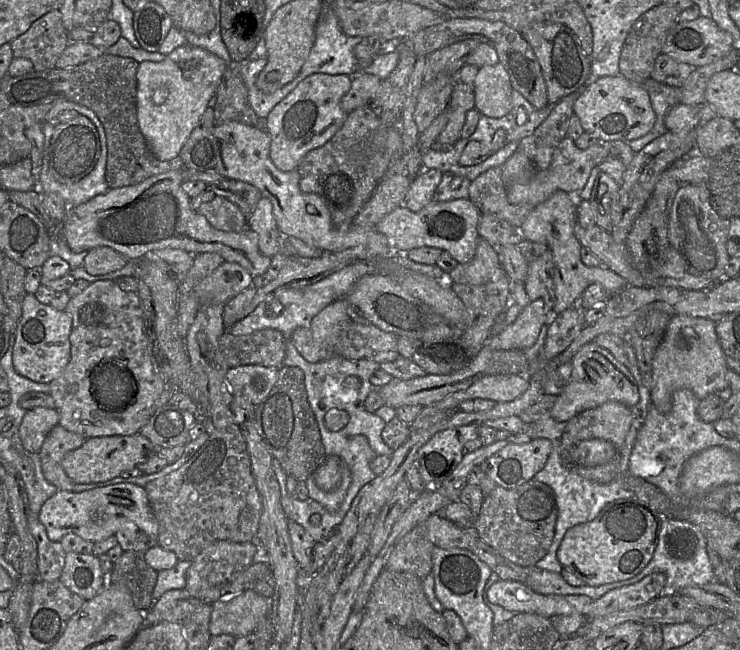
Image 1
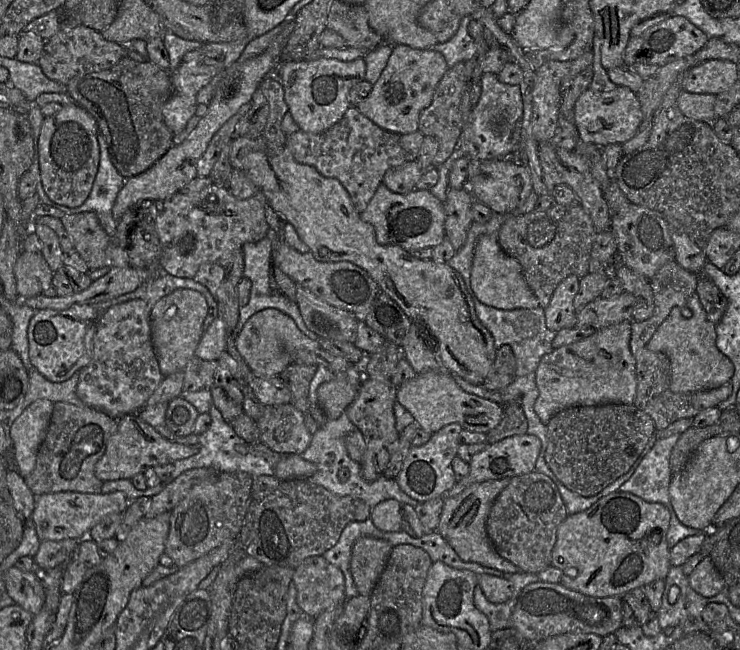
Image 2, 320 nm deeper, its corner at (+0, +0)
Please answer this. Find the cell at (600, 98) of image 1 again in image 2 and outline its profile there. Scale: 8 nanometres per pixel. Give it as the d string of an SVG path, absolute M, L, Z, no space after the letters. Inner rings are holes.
M623 86L610 92L599 92L589 88L578 98L574 107L574 122L580 139L600 147L629 141L637 133L643 120L637 94Z

